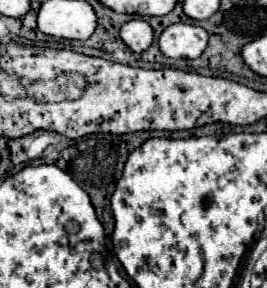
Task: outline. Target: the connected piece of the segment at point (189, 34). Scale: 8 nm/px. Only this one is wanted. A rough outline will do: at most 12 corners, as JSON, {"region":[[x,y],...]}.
{"region":[[176,23],[162,31],[164,57],[196,59],[208,43],[198,25]]}

